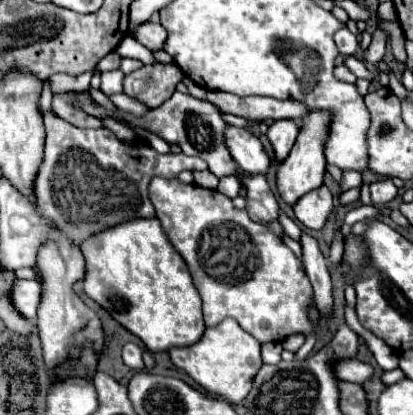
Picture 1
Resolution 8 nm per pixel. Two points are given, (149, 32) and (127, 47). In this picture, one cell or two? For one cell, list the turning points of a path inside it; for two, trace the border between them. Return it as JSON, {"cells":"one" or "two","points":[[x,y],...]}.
{"cells":"two","points":[[135,38],[136,41],[140,42],[142,45],[144,45],[144,47],[147,47],[152,52]]}

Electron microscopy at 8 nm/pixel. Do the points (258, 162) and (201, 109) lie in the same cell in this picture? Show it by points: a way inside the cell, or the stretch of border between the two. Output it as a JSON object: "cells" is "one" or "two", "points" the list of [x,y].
{"cells":"two","points":[[227,125],[223,132],[224,143],[237,166]]}

